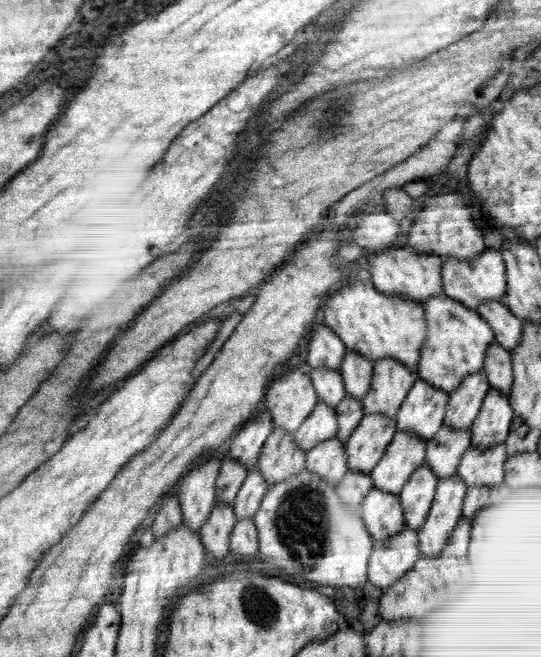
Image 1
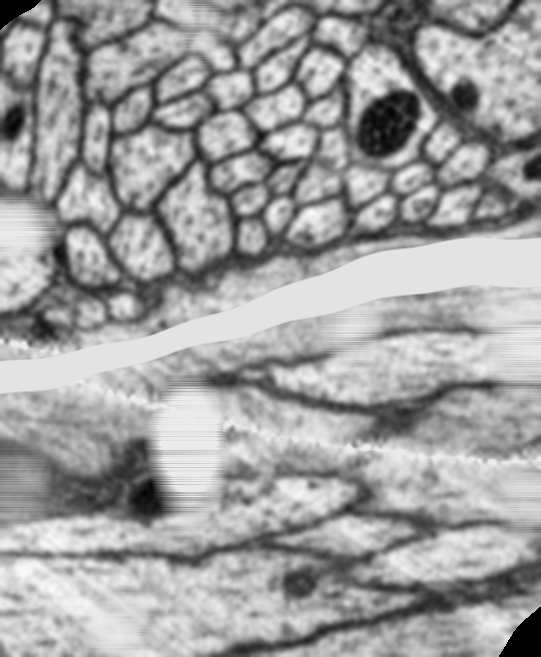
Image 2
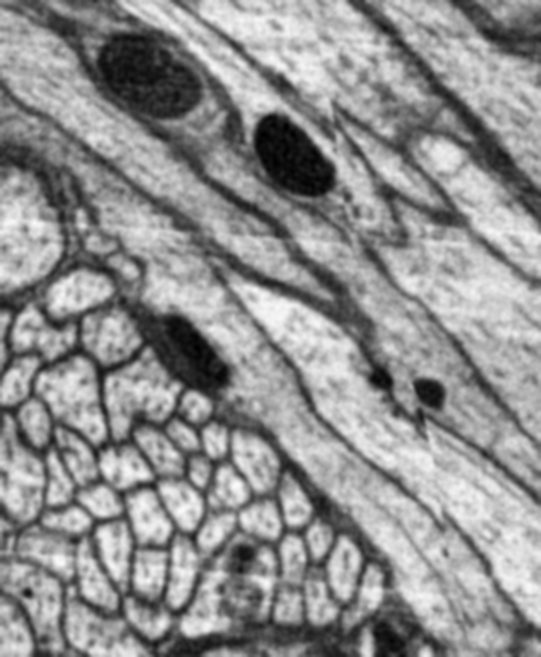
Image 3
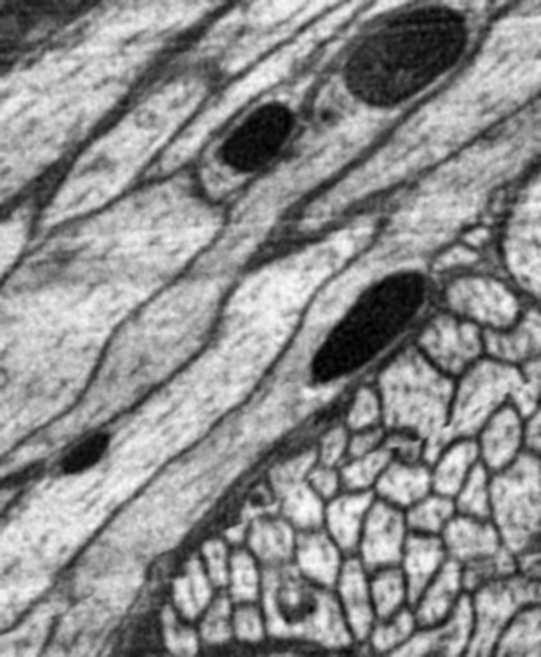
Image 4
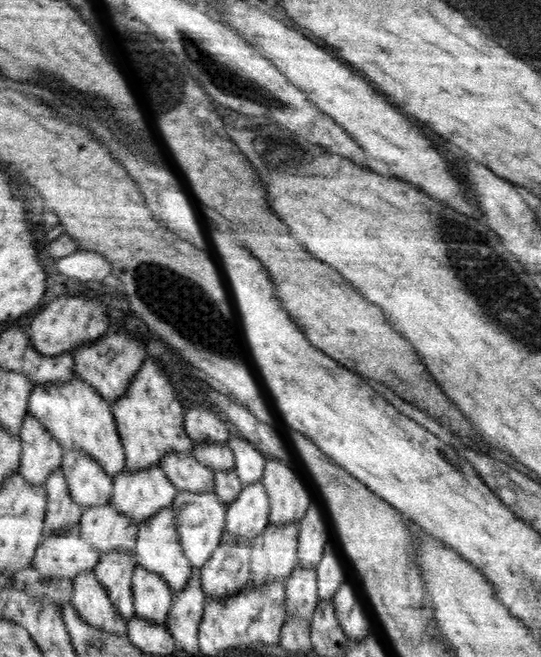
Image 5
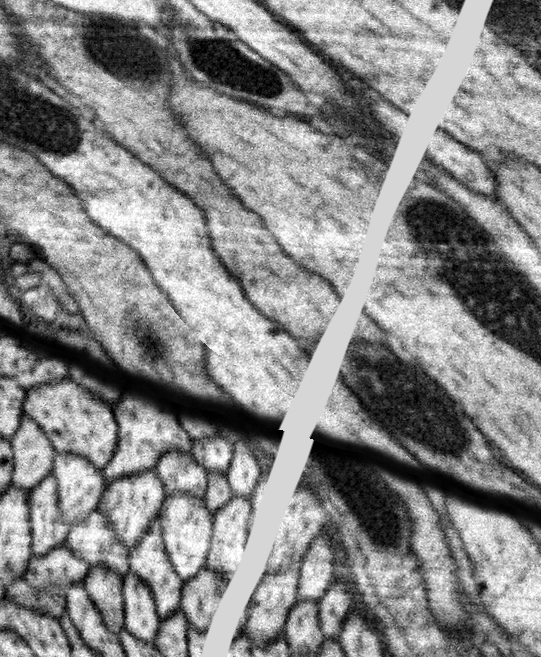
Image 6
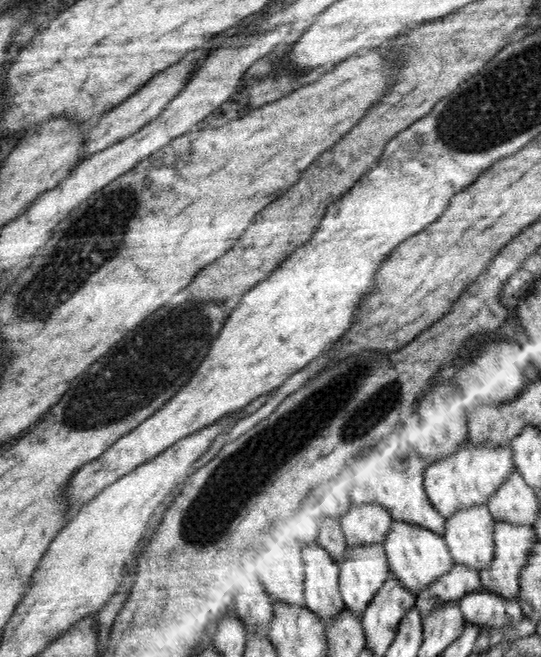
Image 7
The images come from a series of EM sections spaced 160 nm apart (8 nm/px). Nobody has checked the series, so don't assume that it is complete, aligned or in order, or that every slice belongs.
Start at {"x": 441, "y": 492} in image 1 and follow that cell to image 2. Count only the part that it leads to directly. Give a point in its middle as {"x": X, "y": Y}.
{"x": 280, "y": 29}

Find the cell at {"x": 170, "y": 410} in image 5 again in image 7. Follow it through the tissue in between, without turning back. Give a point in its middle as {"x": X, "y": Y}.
{"x": 395, "y": 481}

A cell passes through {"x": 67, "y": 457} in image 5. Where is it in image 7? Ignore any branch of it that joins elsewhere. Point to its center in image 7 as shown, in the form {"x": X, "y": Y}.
{"x": 468, "y": 534}

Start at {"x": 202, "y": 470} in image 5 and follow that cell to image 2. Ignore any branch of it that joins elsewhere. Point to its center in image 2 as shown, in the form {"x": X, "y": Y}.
{"x": 230, "y": 176}

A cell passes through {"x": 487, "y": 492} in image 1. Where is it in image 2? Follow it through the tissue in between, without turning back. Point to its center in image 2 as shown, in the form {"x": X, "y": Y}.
{"x": 235, "y": 28}

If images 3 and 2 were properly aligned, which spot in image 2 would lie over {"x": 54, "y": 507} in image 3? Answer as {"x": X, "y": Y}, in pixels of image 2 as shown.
{"x": 212, "y": 41}

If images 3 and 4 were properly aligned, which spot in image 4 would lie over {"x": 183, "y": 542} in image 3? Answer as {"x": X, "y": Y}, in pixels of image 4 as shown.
{"x": 349, "y": 534}

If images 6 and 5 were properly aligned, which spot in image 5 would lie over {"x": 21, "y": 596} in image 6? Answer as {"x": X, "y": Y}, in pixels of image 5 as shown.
{"x": 21, "y": 605}

